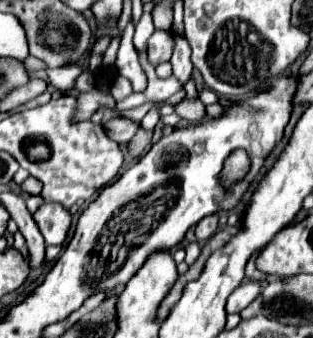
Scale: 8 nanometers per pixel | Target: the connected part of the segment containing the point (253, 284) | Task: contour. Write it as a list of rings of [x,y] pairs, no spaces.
[[[245,281],[241,287],[237,287],[229,299],[227,299],[227,313],[241,313],[261,291],[261,283],[257,281]]]

